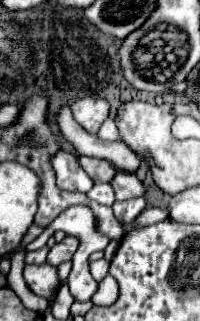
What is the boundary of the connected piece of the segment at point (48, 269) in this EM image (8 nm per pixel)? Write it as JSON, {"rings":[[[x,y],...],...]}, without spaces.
{"rings":[[[44,263],[44,265],[26,265],[24,267],[24,281],[30,287],[34,295],[40,295],[44,299],[52,299],[54,291],[60,287],[58,269]]]}

